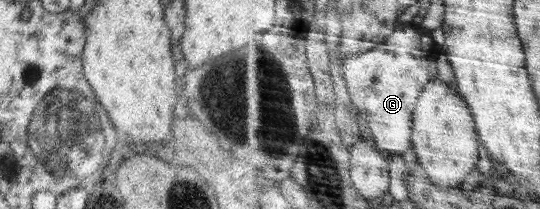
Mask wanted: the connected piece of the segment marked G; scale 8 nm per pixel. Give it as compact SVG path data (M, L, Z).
M404 24L380 47L351 57L345 63L345 81L351 101L367 116L373 140L391 155L401 155L414 145L413 119L427 85L440 80L440 55L445 50L433 41L431 30L423 24Z

